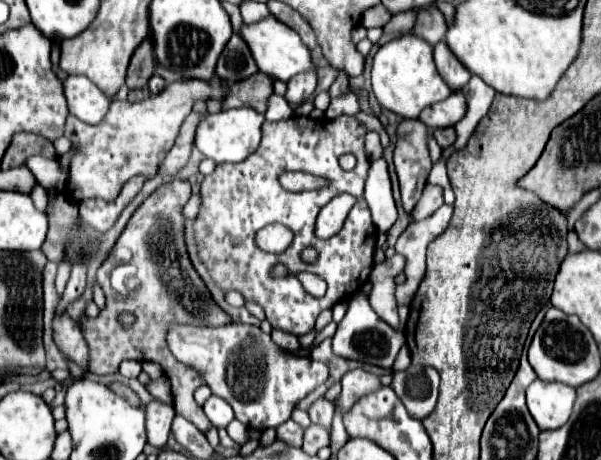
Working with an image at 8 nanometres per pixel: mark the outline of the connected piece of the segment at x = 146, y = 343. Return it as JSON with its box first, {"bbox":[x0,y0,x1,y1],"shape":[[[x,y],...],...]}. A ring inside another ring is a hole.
{"bbox":[80,178,232,433],"shape":[[[175,178],[172,183],[166,183],[160,189],[156,189],[154,195],[150,195],[138,207],[138,211],[128,221],[124,233],[120,235],[118,243],[114,245],[110,257],[98,269],[98,283],[106,293],[106,309],[100,311],[96,319],[82,317],[80,329],[90,347],[90,373],[116,373],[118,365],[124,359],[156,361],[162,367],[164,377],[170,381],[176,415],[182,415],[184,419],[194,423],[202,433],[206,433],[208,427],[212,427],[212,423],[204,415],[202,407],[198,407],[194,401],[194,389],[204,383],[194,369],[174,359],[166,343],[168,323],[172,323],[172,319],[176,319],[176,323],[214,323],[214,327],[232,323],[232,317],[216,305],[188,257],[188,249],[184,243],[182,209],[191,196],[190,183]],[[120,265],[134,265],[132,285],[128,285],[128,291],[124,293],[112,287],[112,271]],[[120,311],[134,311],[136,323],[132,329],[120,327],[120,323],[116,321]]]}

